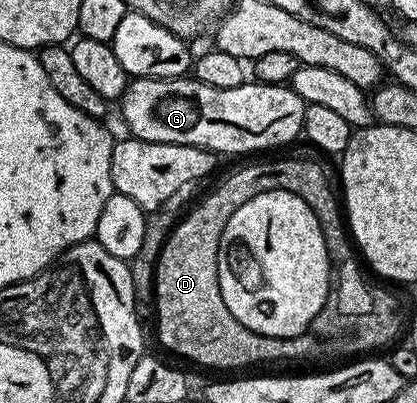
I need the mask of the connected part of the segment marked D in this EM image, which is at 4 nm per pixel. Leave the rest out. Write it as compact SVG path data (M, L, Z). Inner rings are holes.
M245 164L241 166L241 174L237 173L235 178L225 174L220 182L211 195L178 221L163 244L153 281L157 338L179 357L221 370L217 372L241 372L244 366L277 362L280 358L304 360L315 350L313 341L263 336L239 324L231 316L231 308L223 304L223 292L219 292L219 244L227 220L247 200L277 190L277 178L253 178L249 165Z

